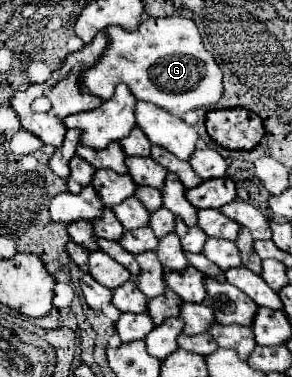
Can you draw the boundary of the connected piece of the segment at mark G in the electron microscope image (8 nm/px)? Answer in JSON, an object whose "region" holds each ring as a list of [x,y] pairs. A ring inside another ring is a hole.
{"region":[[[183,16],[147,18],[135,32],[127,32],[119,26],[109,26],[107,34],[109,46],[105,54],[81,76],[87,90],[101,100],[109,100],[115,94],[115,86],[121,82],[131,88],[137,100],[161,106],[175,116],[183,116],[195,108],[209,108],[221,100],[221,68],[205,50],[193,20]]]}

